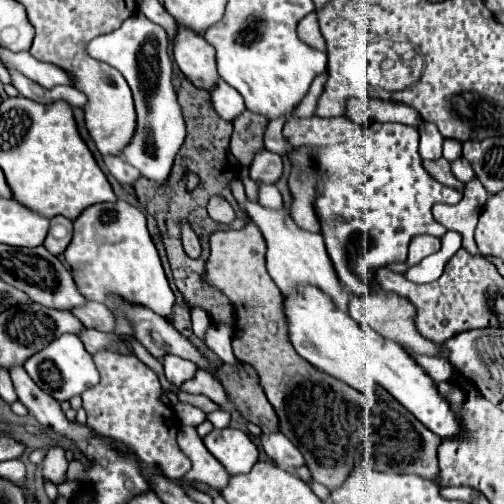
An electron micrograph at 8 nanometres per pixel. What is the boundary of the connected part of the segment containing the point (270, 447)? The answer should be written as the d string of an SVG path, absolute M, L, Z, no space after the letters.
M282 432L262 434L262 448L280 468L300 468L306 464L302 452Z

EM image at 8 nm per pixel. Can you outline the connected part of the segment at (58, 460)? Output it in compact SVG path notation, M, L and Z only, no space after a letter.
M50 448L44 462L42 462L42 472L44 478L52 480L54 484L64 482L64 474L68 468L68 460L66 460L66 452L62 448Z

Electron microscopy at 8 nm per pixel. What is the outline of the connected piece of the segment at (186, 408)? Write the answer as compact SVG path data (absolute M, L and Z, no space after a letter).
M178 402L174 406L174 412L180 418L180 422L186 424L186 426L198 426L206 418L206 414L200 408L196 408L192 404L186 404L186 402Z

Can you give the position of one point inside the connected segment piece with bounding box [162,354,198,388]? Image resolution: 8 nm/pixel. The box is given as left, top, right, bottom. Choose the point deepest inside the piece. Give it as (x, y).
(177, 370)

